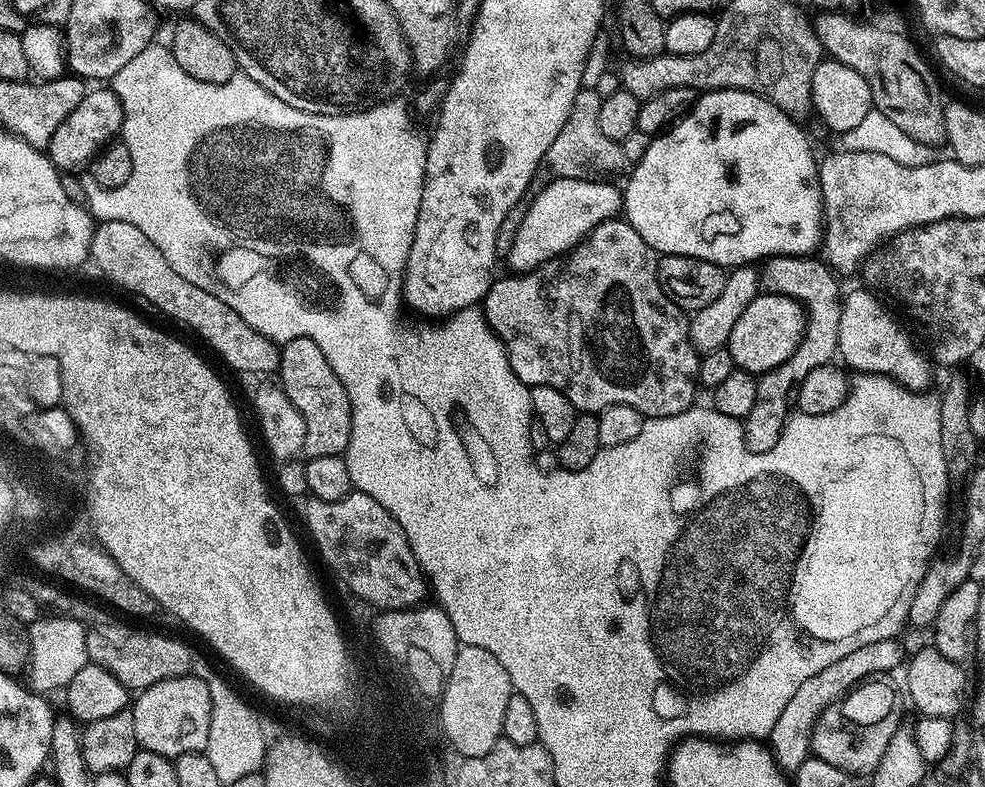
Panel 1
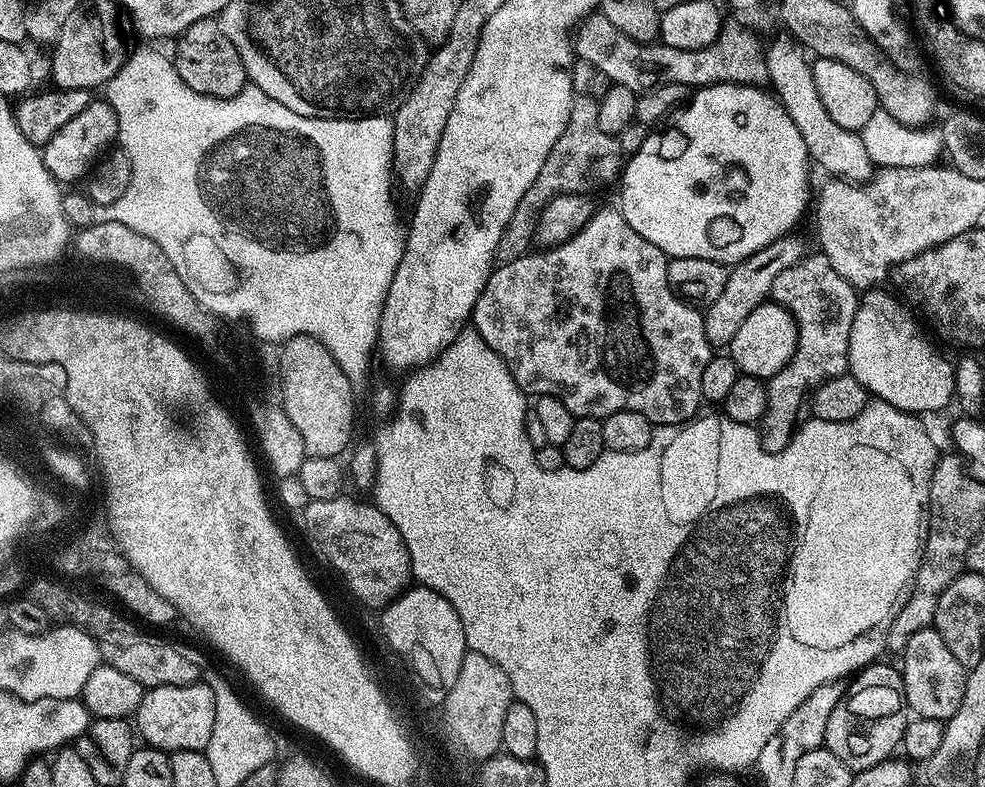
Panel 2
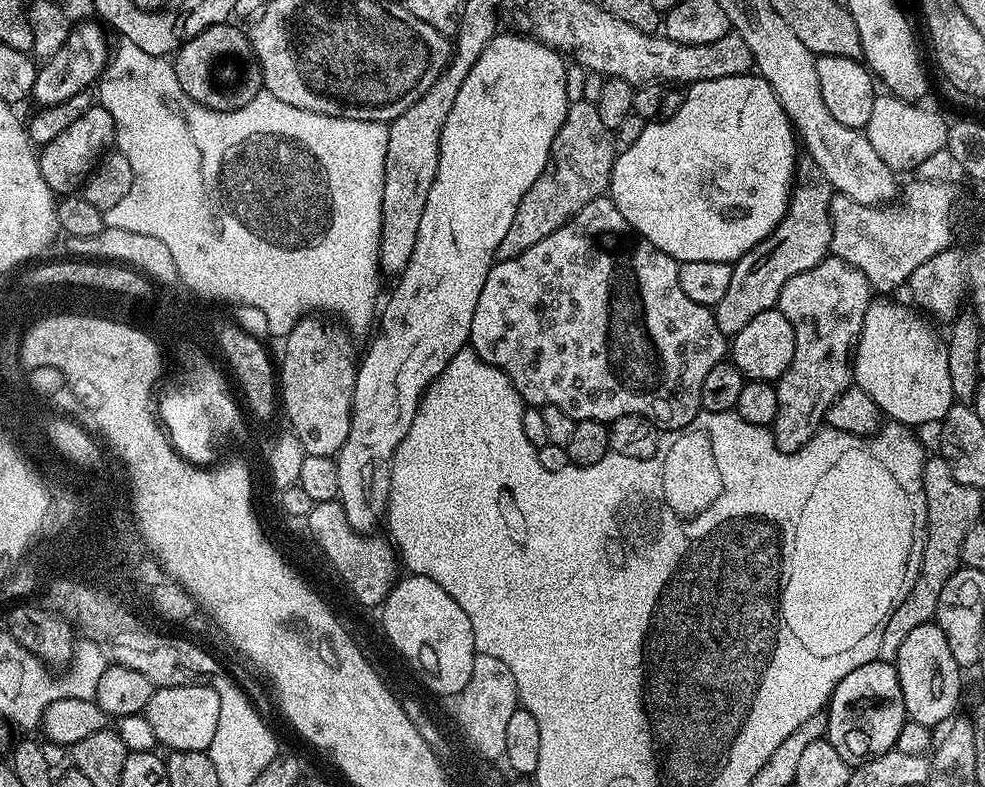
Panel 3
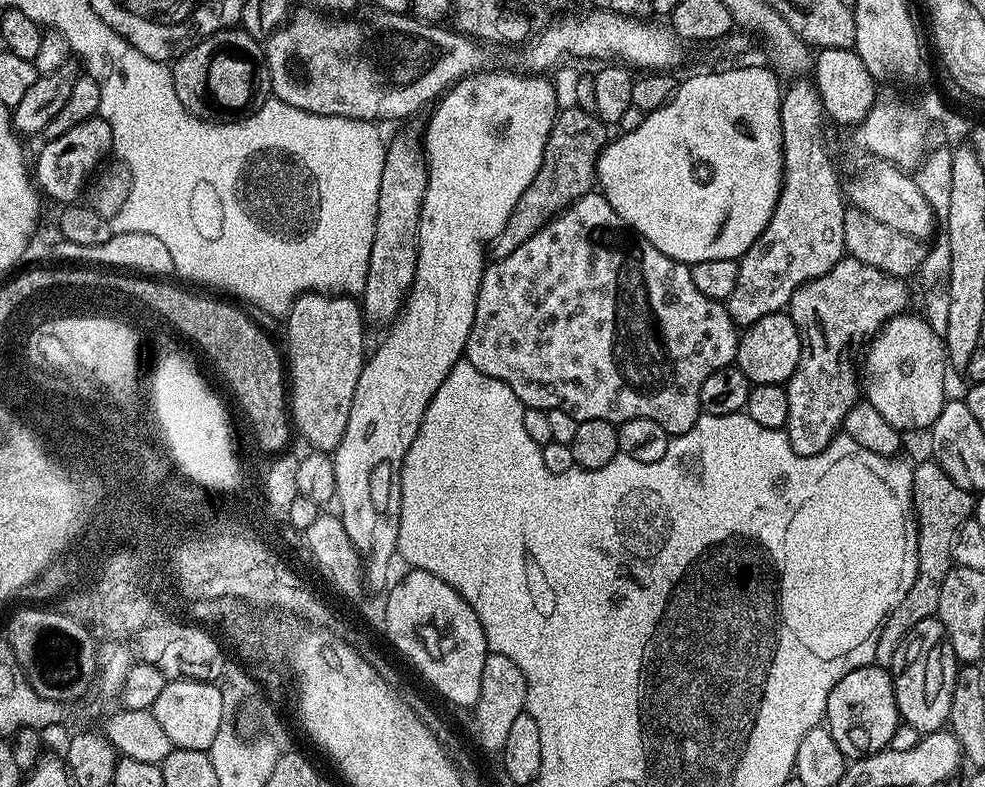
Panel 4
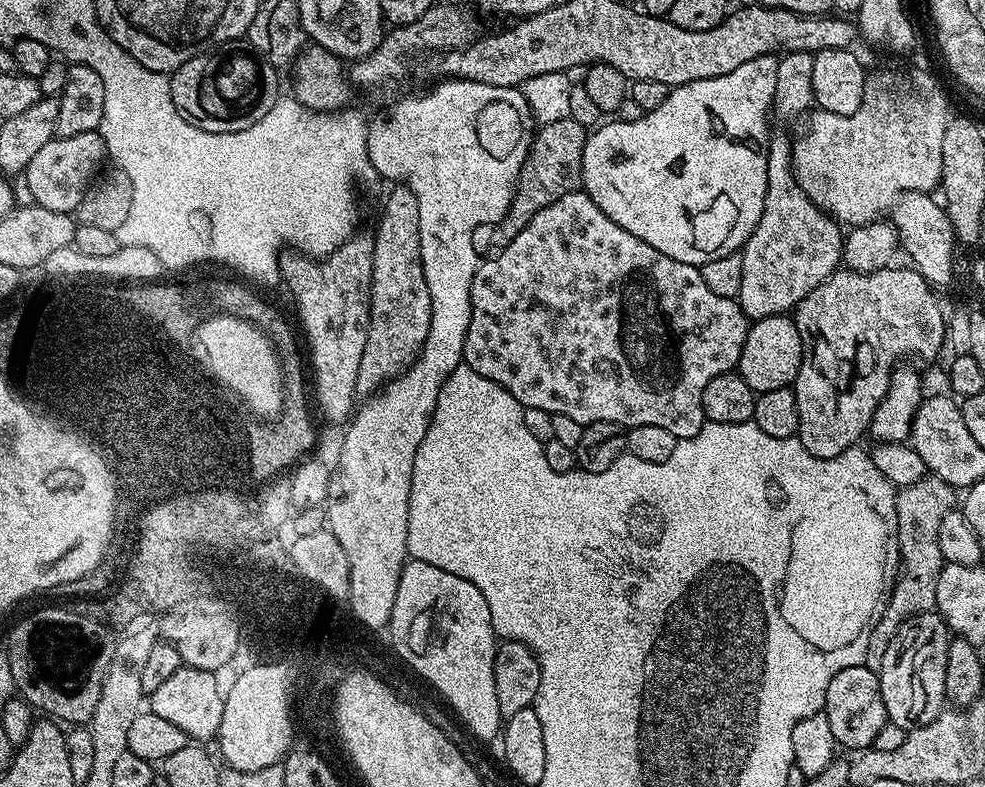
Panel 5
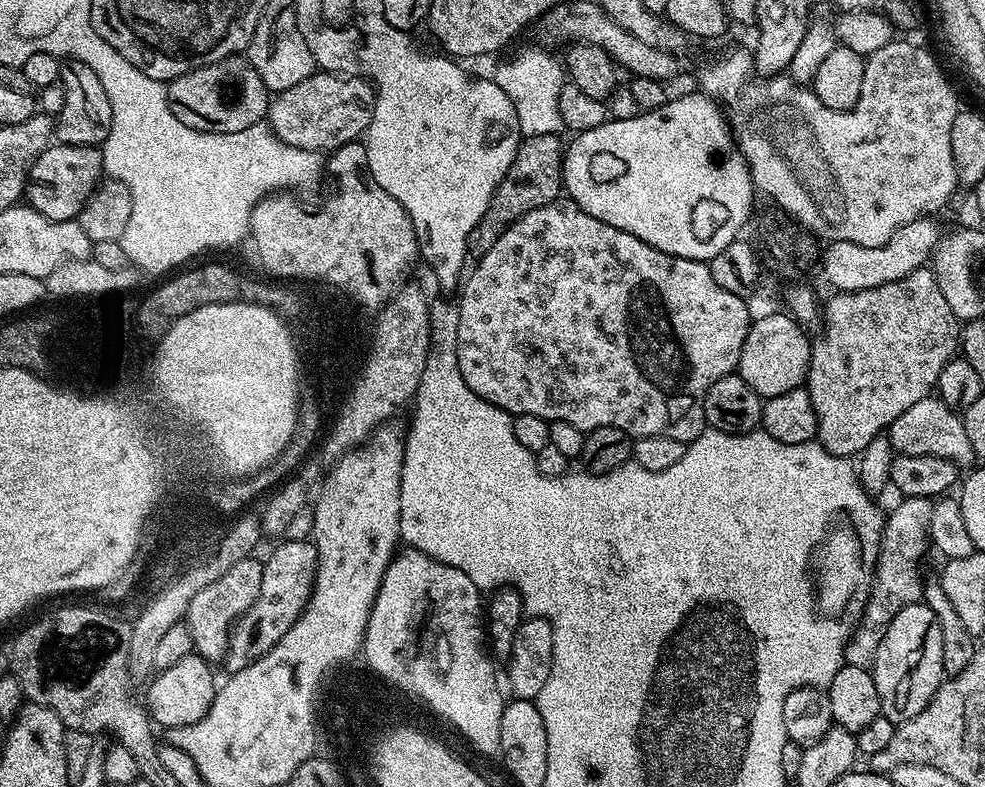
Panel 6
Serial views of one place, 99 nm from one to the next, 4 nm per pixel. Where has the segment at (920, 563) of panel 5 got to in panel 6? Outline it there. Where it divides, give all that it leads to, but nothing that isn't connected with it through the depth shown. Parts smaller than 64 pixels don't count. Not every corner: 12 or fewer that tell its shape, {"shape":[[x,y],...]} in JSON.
{"shape":[[906,496],[882,524],[864,621],[844,664],[871,669],[886,626],[921,603],[933,501]]}

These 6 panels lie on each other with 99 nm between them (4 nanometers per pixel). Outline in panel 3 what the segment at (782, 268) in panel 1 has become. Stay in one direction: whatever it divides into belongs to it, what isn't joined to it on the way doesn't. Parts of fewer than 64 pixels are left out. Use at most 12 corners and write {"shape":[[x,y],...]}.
{"shape":[[833,254],[782,286],[790,366],[775,381],[779,452],[804,448],[853,387],[873,299]]}

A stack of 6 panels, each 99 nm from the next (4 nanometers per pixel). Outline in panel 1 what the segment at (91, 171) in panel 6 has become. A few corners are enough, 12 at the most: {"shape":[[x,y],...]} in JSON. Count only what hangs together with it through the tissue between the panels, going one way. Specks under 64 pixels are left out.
{"shape":[[111,86],[85,91],[54,130],[46,155],[80,174],[121,135]]}

